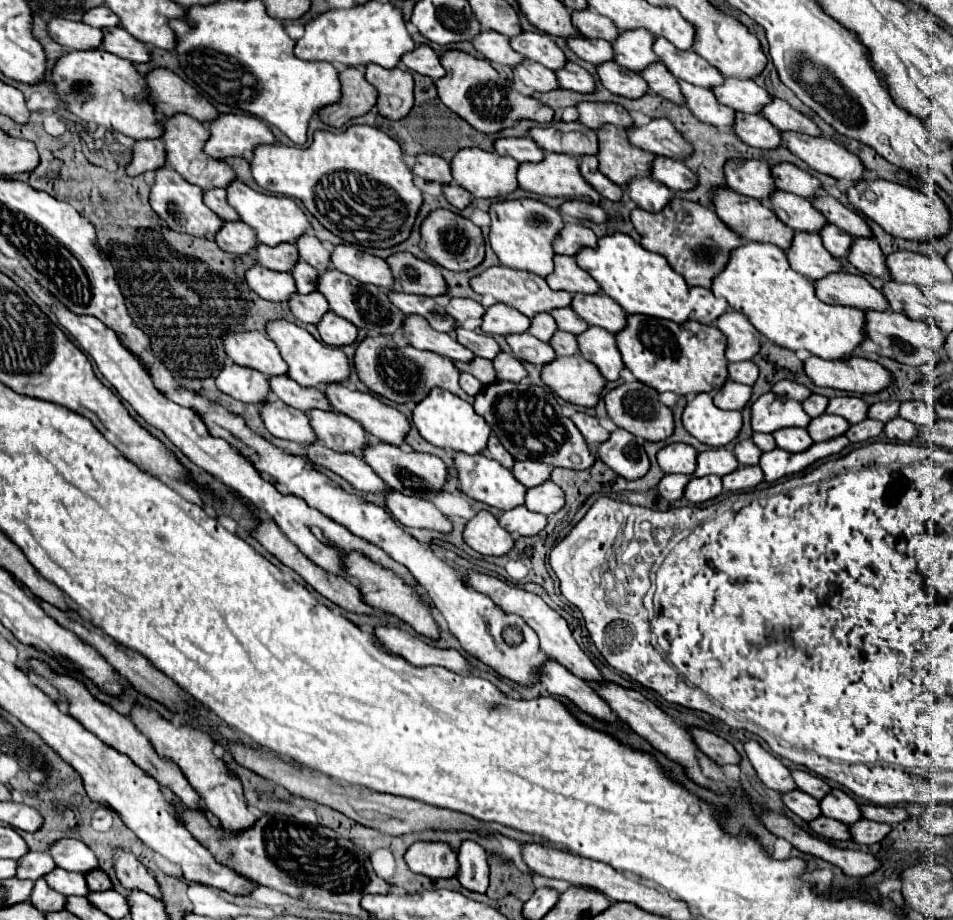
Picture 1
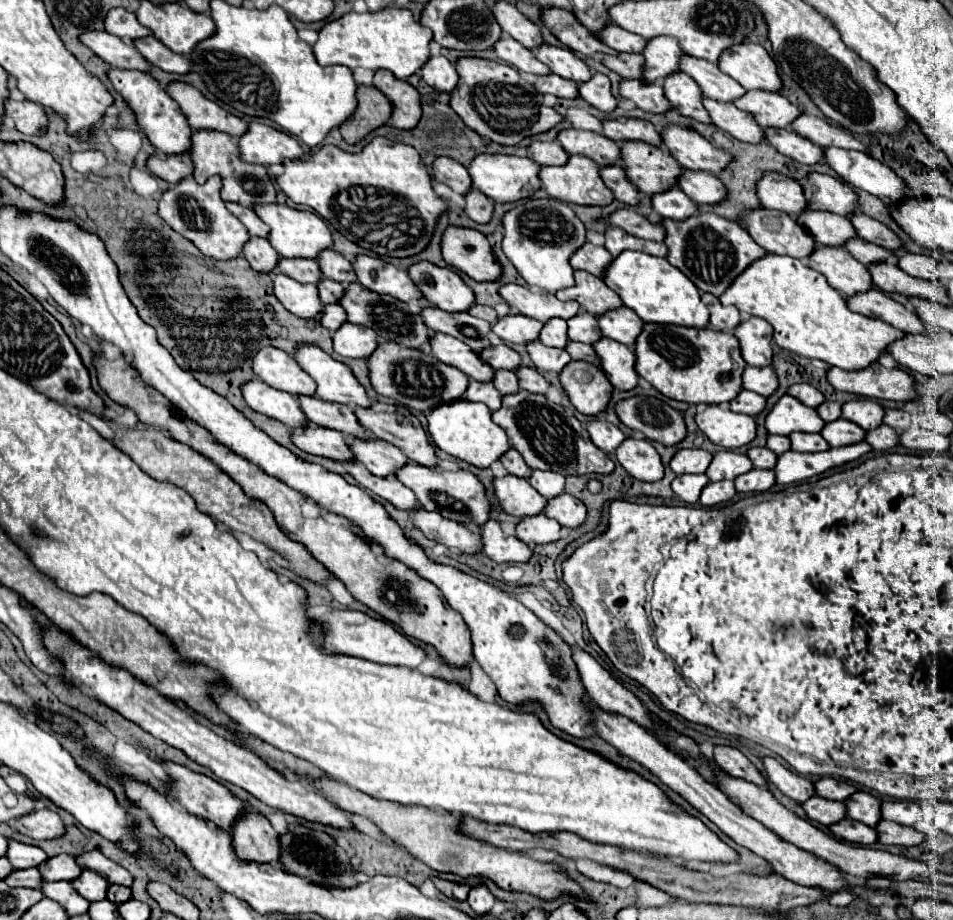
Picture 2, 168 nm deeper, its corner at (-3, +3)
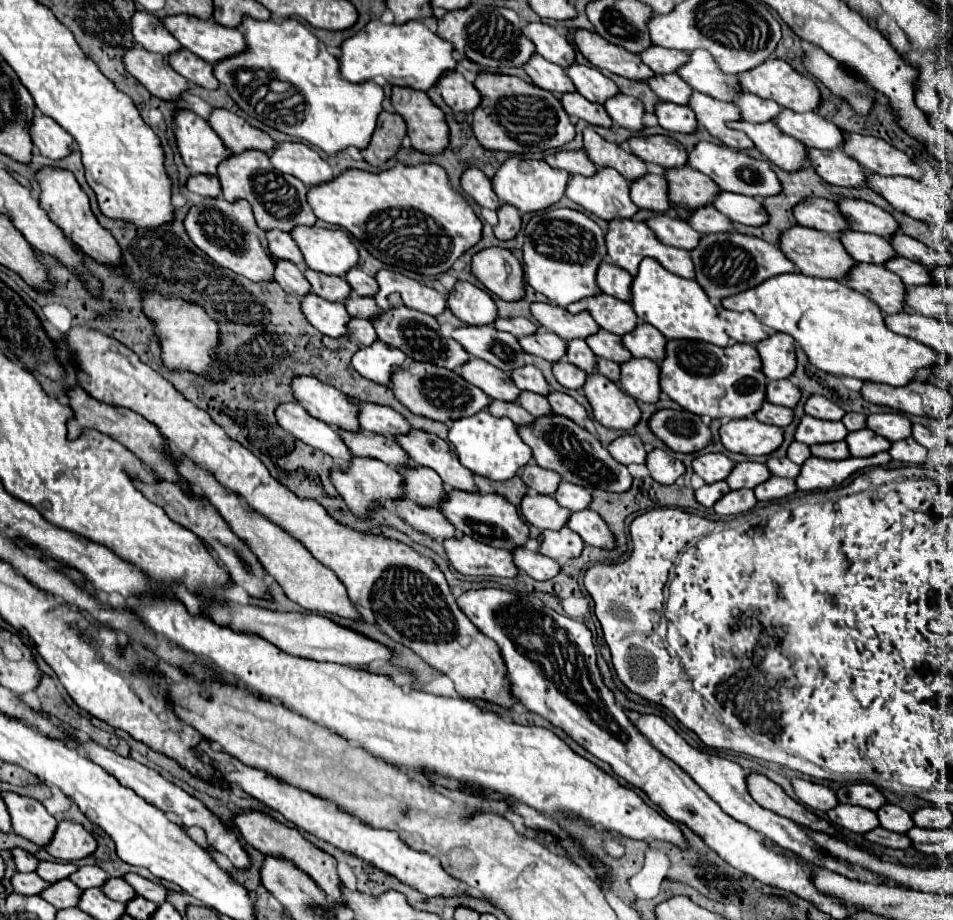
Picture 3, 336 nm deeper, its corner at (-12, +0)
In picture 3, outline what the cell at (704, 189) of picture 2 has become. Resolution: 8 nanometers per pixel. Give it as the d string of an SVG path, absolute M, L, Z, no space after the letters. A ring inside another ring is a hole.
M720 191L712 203L720 213L726 213L730 221L742 223L742 225L764 225L768 221L768 215L762 207L762 199L754 199L748 195L738 195L730 191Z

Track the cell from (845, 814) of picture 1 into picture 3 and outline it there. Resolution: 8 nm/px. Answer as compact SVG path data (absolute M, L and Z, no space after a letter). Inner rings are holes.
M884 803L884 805L876 811L876 815L878 815L880 825L882 825L884 829L894 831L894 833L906 833L910 827L914 827L912 817L910 817L904 809L900 809L900 807L896 807L896 805L890 805L890 803Z

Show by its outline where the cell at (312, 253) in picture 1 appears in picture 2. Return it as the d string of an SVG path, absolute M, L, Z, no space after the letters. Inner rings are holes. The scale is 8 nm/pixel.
M335 250L321 252L321 260L317 260L317 262L319 262L325 278L335 280L335 282L343 282L343 284L357 282L351 262L347 262L339 252L335 252Z

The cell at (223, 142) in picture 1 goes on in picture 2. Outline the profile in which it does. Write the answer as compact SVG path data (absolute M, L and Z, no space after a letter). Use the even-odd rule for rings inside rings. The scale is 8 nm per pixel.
M259 122L249 124L247 134L243 134L237 144L243 160L261 166L283 164L285 160L299 160L305 156L301 144L293 136Z

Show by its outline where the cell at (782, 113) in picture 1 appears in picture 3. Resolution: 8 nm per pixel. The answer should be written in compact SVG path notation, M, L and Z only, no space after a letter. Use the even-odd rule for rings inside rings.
M860 133L844 135L846 143L842 143L842 151L856 159L866 171L880 175L904 175L912 179L922 177L922 169L906 153L888 145L884 139Z

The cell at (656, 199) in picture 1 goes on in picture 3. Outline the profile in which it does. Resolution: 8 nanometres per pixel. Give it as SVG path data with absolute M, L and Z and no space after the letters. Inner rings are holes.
M698 207L698 211L690 211L690 217L686 219L694 231L700 233L724 233L724 231L734 231L732 221L716 211L714 207Z

